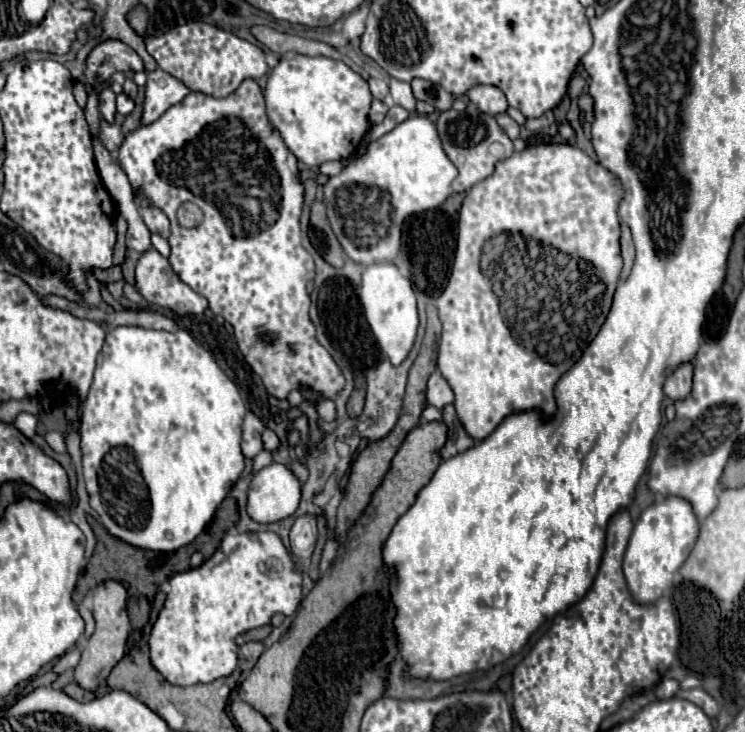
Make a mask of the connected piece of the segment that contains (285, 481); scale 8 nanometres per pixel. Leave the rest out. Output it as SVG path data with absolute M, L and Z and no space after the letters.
M272 462L254 474L248 488L248 516L254 522L270 524L292 516L300 502L300 482L282 464Z

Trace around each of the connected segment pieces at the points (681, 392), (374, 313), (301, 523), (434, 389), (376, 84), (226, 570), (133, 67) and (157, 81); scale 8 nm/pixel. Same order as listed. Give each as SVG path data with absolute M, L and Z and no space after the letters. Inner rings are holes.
M692 362L680 364L666 380L664 380L664 394L672 400L684 400L692 388Z
M392 262L366 266L362 272L360 302L364 308L364 316L370 324L370 330L374 332L382 352L390 358L392 364L400 364L412 350L418 330L418 310L412 282L406 276L402 276L402 272Z
M306 514L296 518L294 526L290 528L290 550L298 558L310 558L318 540L318 524L316 518Z
M436 370L430 378L428 378L428 388L426 388L426 402L436 406L436 408L442 408L446 404L452 404L454 400L454 394L452 394L452 388L448 386L448 382L442 378L442 374Z
M370 78L368 84L370 84L370 92L376 100L384 100L388 96L388 84L386 82L382 82L378 78Z
M230 528L218 550L200 566L186 572L178 572L168 578L170 592L166 596L166 604L162 606L148 640L150 662L162 674L162 678L174 686L192 686L192 684L208 684L216 678L230 676L238 664L238 646L234 638L252 628L260 628L270 624L270 618L276 612L286 616L294 614L302 600L302 576L296 572L296 566L290 558L290 552L284 548L282 540L274 532L240 533ZM210 578L222 578L220 582L212 582Z
M106 40L92 48L86 58L84 84L98 84L108 80L114 72L140 72L144 64L140 56L120 40Z
M160 68L146 72L146 76L148 76L146 100L144 100L144 110L142 110L140 126L152 124L170 106L182 102L184 96L190 94L190 90L180 80L176 80L168 72L162 72Z

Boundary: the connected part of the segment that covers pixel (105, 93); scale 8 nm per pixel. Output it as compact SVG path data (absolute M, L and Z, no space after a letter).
M104 88L98 96L100 100L100 114L112 122L114 120L114 114L116 114L116 94L112 92L112 88Z

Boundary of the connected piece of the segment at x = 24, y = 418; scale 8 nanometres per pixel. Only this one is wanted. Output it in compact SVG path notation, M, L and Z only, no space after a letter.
M20 412L14 426L26 436L26 438L32 438L34 432L36 432L36 424L38 424L38 418L34 414L26 414L26 412Z

